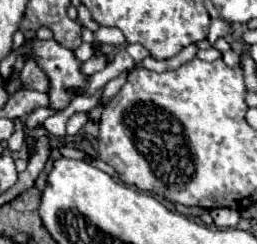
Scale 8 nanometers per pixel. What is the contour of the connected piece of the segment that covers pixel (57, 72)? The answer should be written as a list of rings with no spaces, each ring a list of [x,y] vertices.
[[[31,40],[27,44],[31,46],[31,56],[49,76],[51,108],[63,110],[73,98],[69,88],[83,88],[87,82],[87,76],[79,72],[81,62],[73,56],[71,50],[59,46],[55,40]]]

